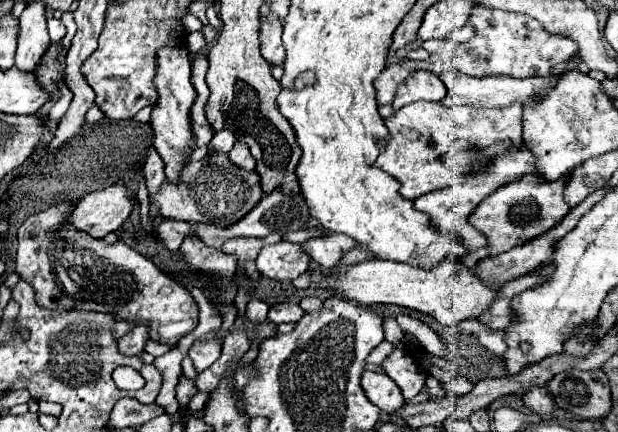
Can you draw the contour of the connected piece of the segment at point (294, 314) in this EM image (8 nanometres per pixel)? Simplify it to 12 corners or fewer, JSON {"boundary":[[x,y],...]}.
{"boundary":[[277,303],[268,312],[276,325],[295,323],[305,315],[297,303]]}

